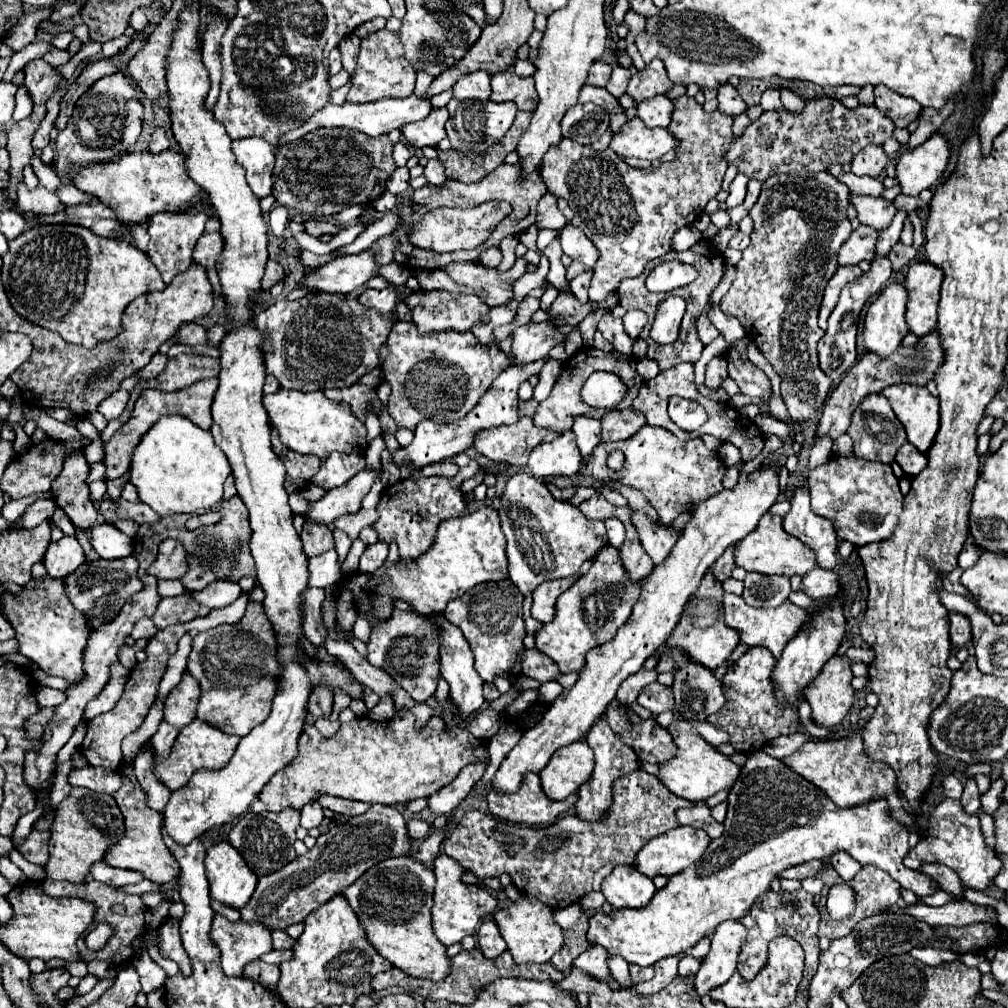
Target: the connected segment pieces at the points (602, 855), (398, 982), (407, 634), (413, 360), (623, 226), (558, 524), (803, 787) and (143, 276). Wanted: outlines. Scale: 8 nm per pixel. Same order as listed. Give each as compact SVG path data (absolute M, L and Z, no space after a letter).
M636 770L614 782L612 808L598 824L582 822L576 814L568 814L548 828L528 828L500 822L490 814L468 812L452 830L444 852L478 878L494 878L508 872L522 894L536 896L550 908L564 908L592 890L600 890L604 878L618 864L634 866L636 854L654 836L678 826L674 812L684 806L692 806L692 802L672 794L656 776Z
M474 948L474 950L462 950L458 956L452 958L452 972L444 982L432 982L432 980L422 980L422 978L412 978L408 974L404 974L398 968L392 968L388 972L380 972L372 978L372 986L376 990L386 990L386 988L404 988L412 994L424 996L428 1000L448 1000L448 1002L460 1002L460 1004L472 1004L476 1000L476 994L482 986L492 984L498 978L510 978L510 976L518 976L518 978L530 978L530 980L552 980L552 982L560 982L566 974L560 974L560 970L552 968L550 964L516 964L510 956L510 952L500 954L494 960L484 958L484 954Z
M394 608L390 618L376 622L372 626L370 632L370 640L366 642L368 648L368 662L372 662L372 666L378 666L382 670L386 670L394 680L398 680L406 692L424 702L428 700L434 692L436 692L436 682L438 682L438 634L434 628L434 622L430 622L428 616L422 616L414 610L406 612L406 610L398 610Z
M398 322L388 336L390 356L382 364L384 380L392 386L388 410L400 428L414 430L418 422L432 420L436 424L464 418L488 390L488 386L510 366L510 358L496 344L480 344L472 332L436 332L422 336L416 332L414 322Z
M682 96L674 100L674 114L668 130L676 132L676 138L680 138L682 144L680 150L676 150L676 160L670 164L662 164L660 168L632 168L624 160L620 160L610 148L596 152L590 146L572 142L570 138L562 138L562 142L558 146L552 146L552 150L548 150L544 156L542 178L548 186L548 192L568 200L570 208L576 212L572 224L582 228L600 252L600 258L594 264L590 302L602 302L610 292L618 290L624 278L634 278L642 274L648 260L660 258L670 252L672 234L682 226L694 224L708 200L720 192L722 178L728 168L722 158L722 152L728 148L728 142L732 138L732 118L718 110L708 114L694 98Z
M516 474L508 480L498 514L508 540L510 580L522 594L532 594L536 586L552 578L576 574L582 562L594 558L608 544L604 522L592 522L576 506L554 500L546 484L528 474Z
M762 750L750 754L748 762L742 766L740 778L728 794L728 814L724 826L722 836L710 842L704 858L700 858L696 866L690 866L690 870L670 876L668 884L654 894L648 906L636 910L614 910L612 914L596 912L590 916L592 926L588 930L588 942L604 946L608 954L620 954L626 962L652 966L660 958L676 956L688 948L694 948L700 938L712 936L720 922L744 918L754 900L770 890L772 880L776 880L780 872L814 858L828 860L836 852L848 852L862 866L872 864L886 870L902 888L912 890L916 896L932 896L938 892L938 884L930 876L904 866L904 858L908 854L908 830L890 816L888 802L884 802L884 798L848 810L836 808L818 786L796 774L782 760L776 760Z
M74 224L32 226L18 238L10 240L10 250L2 256L2 260L2 284L12 302L12 308L20 316L30 318L30 322L54 330L64 340L82 344L86 348L94 348L96 344L110 340L124 330L122 314L128 302L132 302L140 294L164 288L160 272L156 270L156 266L152 266L142 250L126 240L100 238L84 226Z

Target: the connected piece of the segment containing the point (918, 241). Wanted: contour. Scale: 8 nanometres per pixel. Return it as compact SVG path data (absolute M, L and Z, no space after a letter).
M912 211L908 215L908 219L911 221L913 226L913 244L912 246L917 250L922 250L923 245L925 243L925 236L924 236L924 227L922 224L921 218L918 216L916 211Z

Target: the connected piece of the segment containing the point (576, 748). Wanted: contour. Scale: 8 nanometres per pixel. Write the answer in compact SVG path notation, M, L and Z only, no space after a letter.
M578 740L556 750L554 758L540 772L540 780L544 792L548 792L552 800L566 800L592 778L592 770L594 770L592 748Z

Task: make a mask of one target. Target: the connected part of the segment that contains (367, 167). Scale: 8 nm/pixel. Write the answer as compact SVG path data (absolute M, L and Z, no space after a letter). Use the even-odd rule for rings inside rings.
M320 128L276 150L272 194L278 204L294 212L326 218L354 204L372 204L384 194L394 170L392 142L388 138L372 138L348 128ZM358 148L366 154L358 154Z

